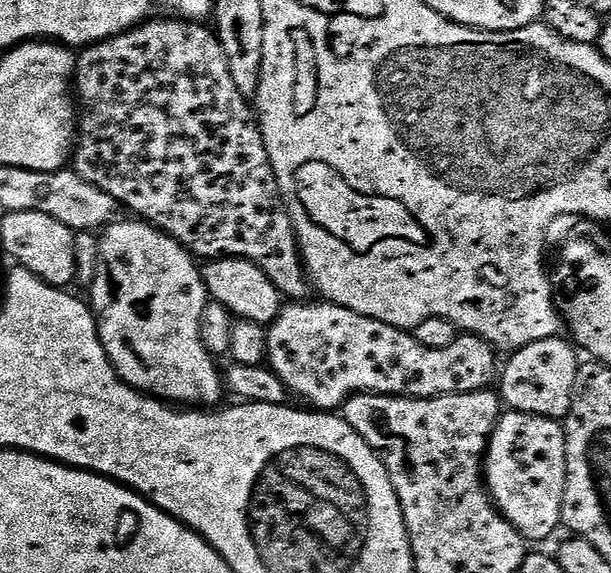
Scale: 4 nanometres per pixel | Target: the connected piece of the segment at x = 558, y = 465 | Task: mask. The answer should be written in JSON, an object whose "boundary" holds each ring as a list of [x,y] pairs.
{"boundary":[[[517,410],[501,413],[496,431],[488,442],[486,455],[486,485],[496,509],[529,543],[544,542],[562,526],[562,504],[568,479],[566,440],[564,427],[555,418],[543,418],[537,414],[523,414]]]}

